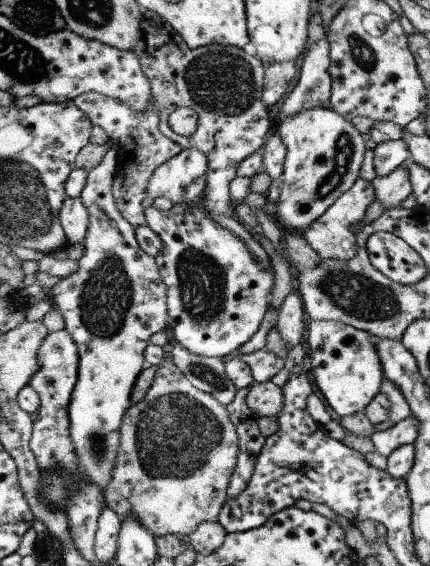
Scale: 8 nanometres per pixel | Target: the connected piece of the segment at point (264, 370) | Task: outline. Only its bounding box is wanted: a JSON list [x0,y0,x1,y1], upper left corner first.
[224,348,285,383]

